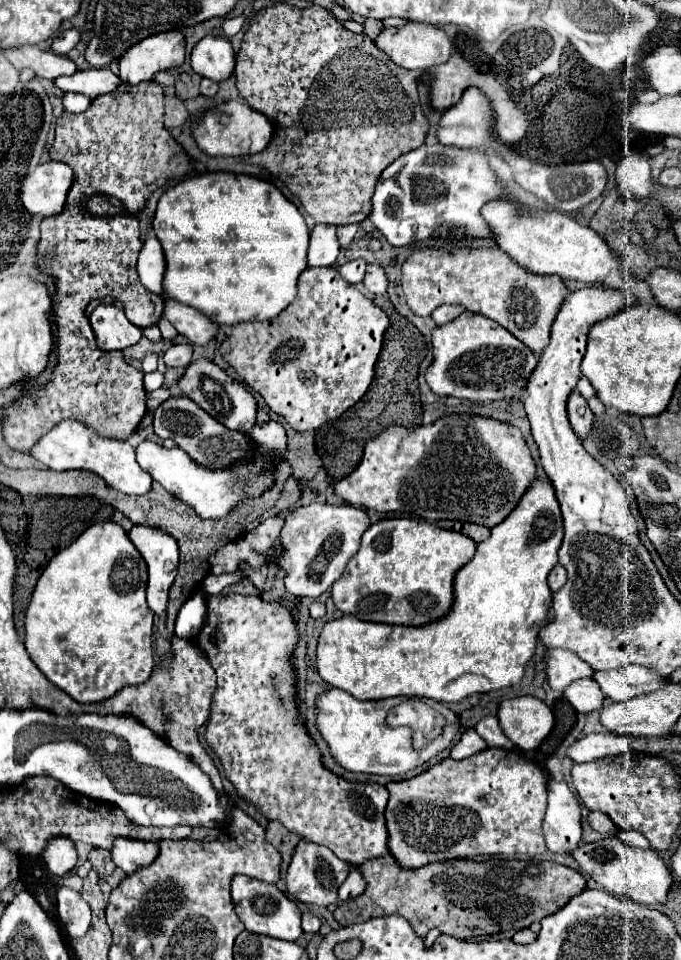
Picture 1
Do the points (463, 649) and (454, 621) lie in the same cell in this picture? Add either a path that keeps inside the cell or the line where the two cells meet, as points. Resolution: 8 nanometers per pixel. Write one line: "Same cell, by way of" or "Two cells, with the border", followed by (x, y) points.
Same cell, by way of (454, 644)

